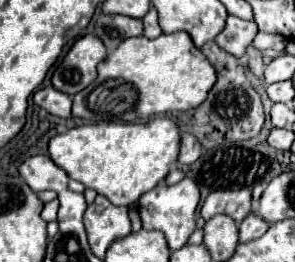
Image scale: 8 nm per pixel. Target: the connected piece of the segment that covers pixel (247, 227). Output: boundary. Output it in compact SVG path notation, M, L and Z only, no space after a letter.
M250 214L242 224L240 224L240 234L238 234L238 242L250 242L260 238L264 232L268 230L268 224L258 218L256 214Z

